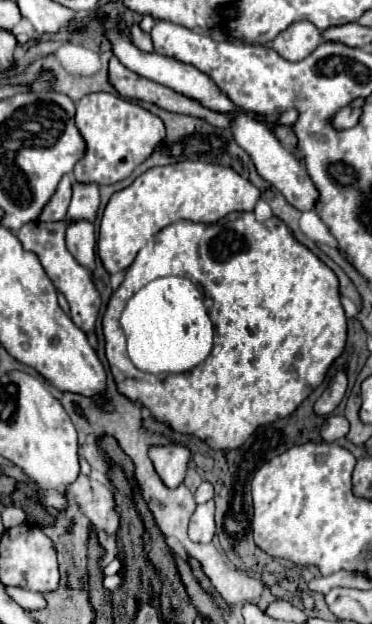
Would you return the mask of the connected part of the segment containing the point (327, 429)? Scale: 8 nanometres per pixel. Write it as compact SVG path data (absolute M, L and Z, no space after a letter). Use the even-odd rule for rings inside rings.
M331 415L321 427L321 439L323 443L333 443L337 439L343 439L349 431L349 421L343 415Z

